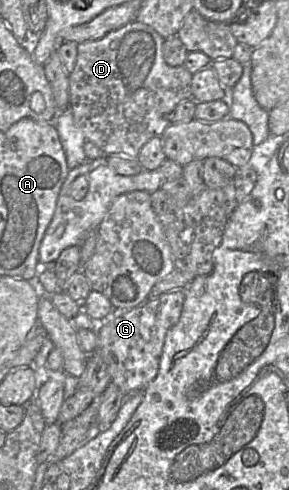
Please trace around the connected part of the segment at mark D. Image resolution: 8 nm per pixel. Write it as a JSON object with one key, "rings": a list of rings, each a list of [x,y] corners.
{"rings":[[[134,20],[117,30],[109,32],[101,39],[83,42],[77,45],[75,67],[73,71],[69,73],[69,104],[75,124],[82,130],[86,139],[95,143],[107,156],[123,155],[127,158],[138,158],[142,147],[150,139],[157,136],[161,137],[165,129],[171,124],[170,114],[176,106],[185,100],[192,99],[191,83],[193,74],[190,73],[183,65],[170,66],[165,62],[163,58],[164,40],[165,39],[152,27]]]}

